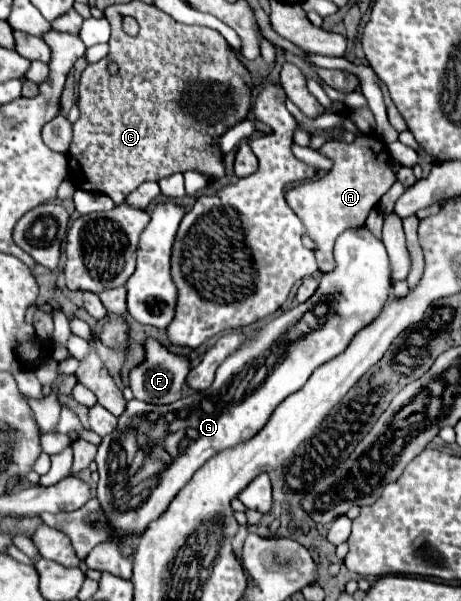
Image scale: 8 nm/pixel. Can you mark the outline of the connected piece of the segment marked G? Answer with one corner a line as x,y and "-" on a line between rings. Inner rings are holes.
363,224
359,228
349,228
345,230
337,242
335,242
335,248
333,248
333,256
335,256
335,268
331,272
323,272
321,274
321,280
319,280
319,288
317,292
305,302
305,304
299,304
295,306
293,310
309,310
313,304
317,304
319,300
331,300
333,308
335,308
335,314
329,316
329,320
321,326
321,330
313,330
305,336
301,336
299,340
293,340
293,342
287,342
287,330
291,324
297,324
299,316
293,318
293,312
291,316
285,316
285,312
267,322
261,330
257,330
257,334
251,338
251,344
247,344
247,348
241,348
239,352
235,352
235,356
229,356
217,370
215,374
215,382
211,384
209,388
209,394
205,392
205,396
187,396
183,398
181,402
173,402
173,404
167,404
167,406
155,406
155,404
145,404
145,402
139,402
139,400
131,400
127,402
127,408
125,412
119,416
119,424
117,428
103,436
99,448
97,448
97,456
95,456
95,462
99,466
99,484
97,484
97,500
101,504
101,510
103,510
103,516
107,518
107,524
111,526
111,538
107,542
101,542
97,544
89,554
87,558
83,560
87,564
87,568
93,568
93,570
99,570
99,572
111,572
119,578
131,578
131,564
133,564
133,556
127,556
123,554
123,542
127,538
141,538
141,534
147,530
147,526
157,520
165,510
167,506
171,504
171,500
177,496
177,492
193,478
193,474
215,454
223,452
223,450
229,450
237,444
243,444
247,440
251,440
265,424
267,420
271,418
273,410
293,392
297,392
299,388
303,388
303,384
307,382
307,378
325,362
329,362
331,358
339,356
341,352
345,352
345,348
349,346
349,342
355,338
357,332
361,332
363,328
367,328
377,316
379,312
383,310
383,306
387,304
389,300
389,294
391,294
391,264
389,264
389,258
387,258
387,250
383,246
381,240
377,240
377,236
-
261,370
267,370
263,376
261,376
-
147,414
155,414
155,416
167,416
167,436
171,440
171,444
167,446
167,466
163,466
157,474
149,474
149,476
143,476
143,468
139,472
133,472
133,466
131,466
131,460
119,460
119,454
123,452
123,440
127,438
127,432
133,430
133,422
141,416
147,416

